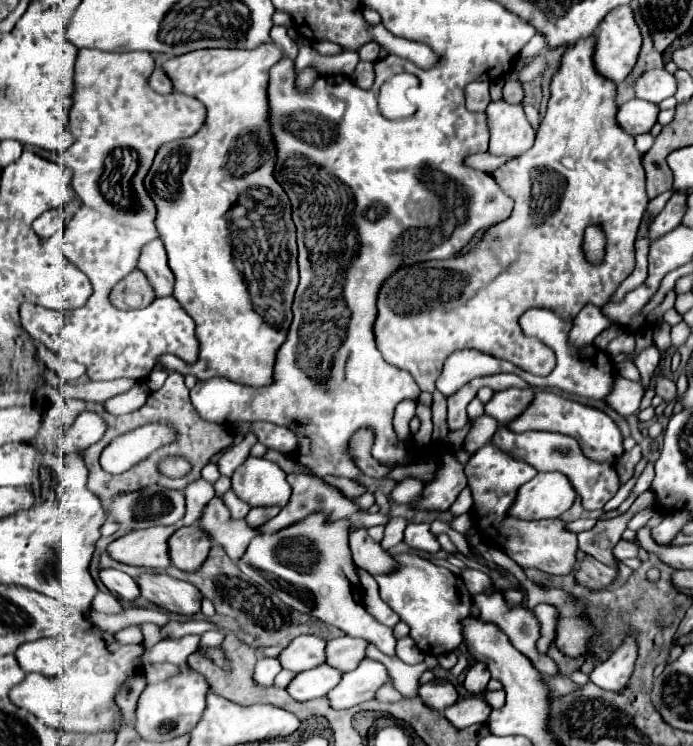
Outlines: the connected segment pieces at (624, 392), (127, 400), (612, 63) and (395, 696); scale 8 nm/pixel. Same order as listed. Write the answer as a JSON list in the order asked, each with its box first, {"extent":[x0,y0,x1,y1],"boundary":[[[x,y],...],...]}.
[{"extent":[604,376,642,416],"boundary":[[[614,376],[614,384],[612,384],[612,392],[604,398],[604,402],[614,408],[620,416],[632,416],[638,412],[640,400],[642,400],[642,384],[638,382],[630,382],[622,376]]]},{"extent":[104,382,144,414],"boundary":[[[136,382],[128,392],[122,392],[110,400],[106,400],[104,408],[112,414],[126,414],[138,410],[144,404],[144,382]]]},{"extent":[592,6,642,84],"boundary":[[[630,6],[614,8],[612,12],[606,14],[606,18],[600,22],[600,26],[596,30],[596,46],[594,46],[594,56],[592,56],[596,70],[604,78],[614,80],[616,84],[622,82],[630,74],[634,64],[636,64],[636,56],[640,52],[640,44],[642,44],[640,30],[638,30],[638,26],[634,22]]]},{"extent":[376,682,402,702],"boundary":[[[386,682],[386,684],[376,692],[376,700],[378,700],[378,702],[398,702],[398,700],[402,700],[402,696],[400,696],[400,692],[398,692],[390,682]]]}]

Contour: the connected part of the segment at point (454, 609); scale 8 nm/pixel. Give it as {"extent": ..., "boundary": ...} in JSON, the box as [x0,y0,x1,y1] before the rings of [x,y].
{"extent":[378,554,472,656],"boundary":[[[398,554],[402,568],[394,576],[378,576],[382,600],[410,626],[410,636],[416,646],[428,656],[454,652],[462,644],[460,620],[470,614],[472,598],[462,580],[448,568],[440,568],[416,554]]]}

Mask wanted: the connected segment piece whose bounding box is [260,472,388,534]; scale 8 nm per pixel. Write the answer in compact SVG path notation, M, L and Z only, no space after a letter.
M292 472L288 474L288 482L292 486L292 498L290 498L290 504L280 510L280 514L270 520L268 524L264 524L260 530L266 532L266 534L276 534L296 522L302 522L306 516L310 514L316 514L316 512L322 512L326 516L326 522L332 524L332 522L338 522L338 520L348 520L350 522L350 532L354 530L360 530L360 528L370 528L370 526L376 526L376 524L386 524L388 522L388 516L382 516L382 514L370 514L368 510L364 510L362 506L358 506L356 502L348 500L338 488L326 484L324 480L320 478L314 478L310 474L304 474L304 472Z

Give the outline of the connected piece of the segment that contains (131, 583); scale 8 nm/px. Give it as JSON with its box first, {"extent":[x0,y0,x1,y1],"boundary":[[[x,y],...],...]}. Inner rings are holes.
{"extent":[100,570,140,602],"boundary":[[[100,570],[100,580],[114,596],[124,602],[134,602],[140,598],[140,588],[136,580],[120,570]]]}

